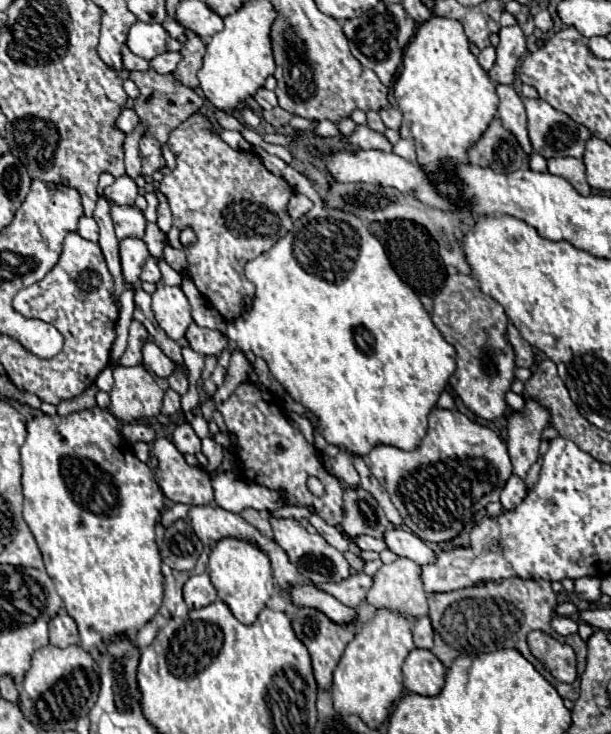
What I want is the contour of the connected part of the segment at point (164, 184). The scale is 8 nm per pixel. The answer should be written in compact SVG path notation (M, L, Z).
M192 114L186 122L182 122L182 126L172 130L168 146L176 154L176 170L166 174L160 182L160 192L166 196L174 218L172 230L168 232L166 240L172 248L180 248L180 240L178 240L180 230L186 226L194 228L198 242L190 248L184 248L188 258L190 278L194 280L200 294L226 320L234 320L242 314L244 298L254 296L254 290L256 290L254 284L244 276L246 262L270 250L292 228L292 220L288 216L286 206L294 190L282 176L272 174L256 154L234 150L226 142L222 142L218 134L210 132L210 122L202 114Z

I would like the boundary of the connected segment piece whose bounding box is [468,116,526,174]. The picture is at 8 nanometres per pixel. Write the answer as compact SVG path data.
M494 116L494 120L490 122L488 130L480 136L480 140L468 148L468 160L470 162L474 162L478 166L490 166L492 170L498 170L498 172L504 172L504 174L508 174L510 170L518 170L524 162L524 156L526 154L520 148L516 136L502 126L502 120L498 116Z

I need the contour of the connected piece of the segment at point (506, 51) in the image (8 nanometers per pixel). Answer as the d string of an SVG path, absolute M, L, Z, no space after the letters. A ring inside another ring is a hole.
M518 24L500 28L498 36L500 36L500 44L496 46L498 62L494 64L494 70L490 70L490 78L500 84L512 84L518 58L526 52L526 36Z

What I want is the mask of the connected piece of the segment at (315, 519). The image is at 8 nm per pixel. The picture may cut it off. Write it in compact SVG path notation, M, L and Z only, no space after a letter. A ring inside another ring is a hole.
M310 516L310 522L314 524L314 528L318 530L318 534L328 542L328 544L332 544L336 550L340 550L340 552L346 552L348 550L348 540L342 536L342 532L336 528L336 526L330 526L330 524L326 524L320 516Z

